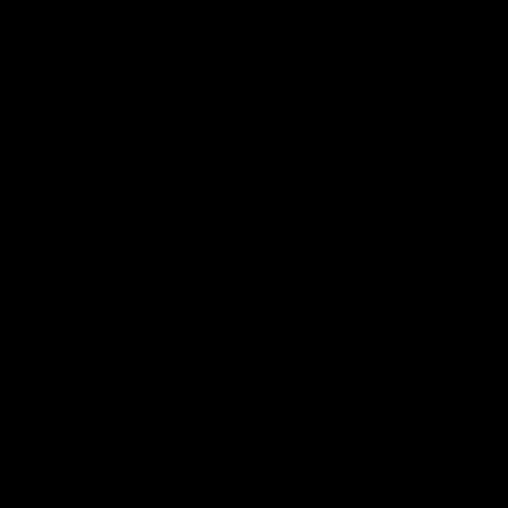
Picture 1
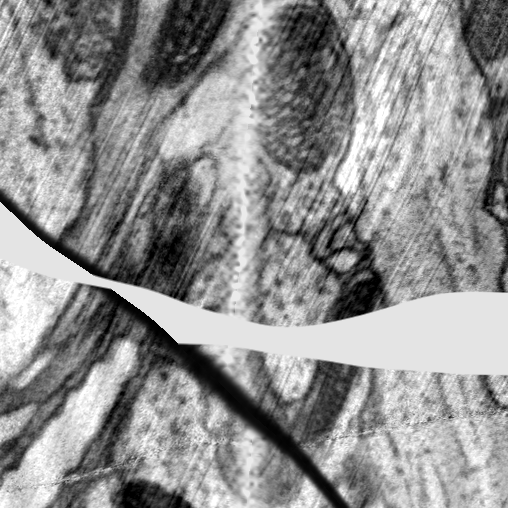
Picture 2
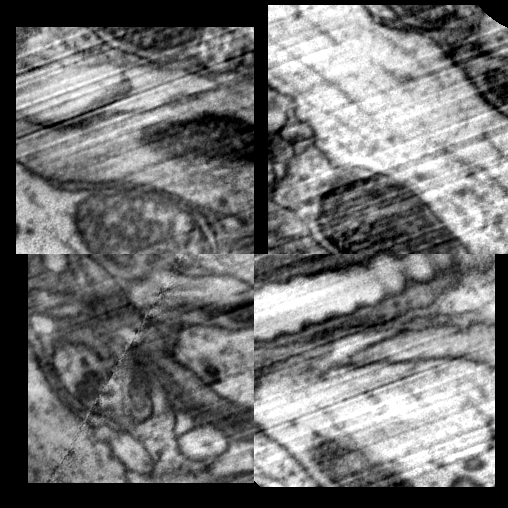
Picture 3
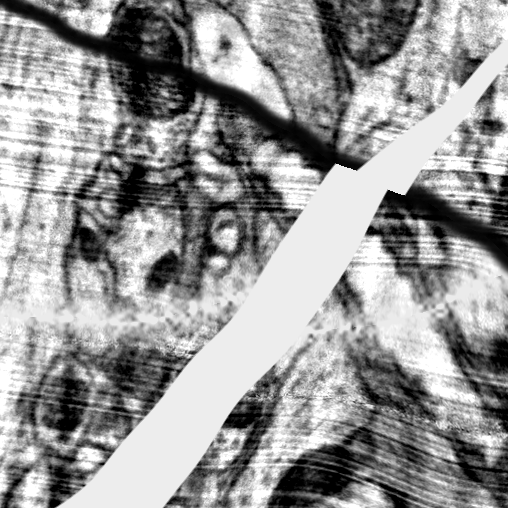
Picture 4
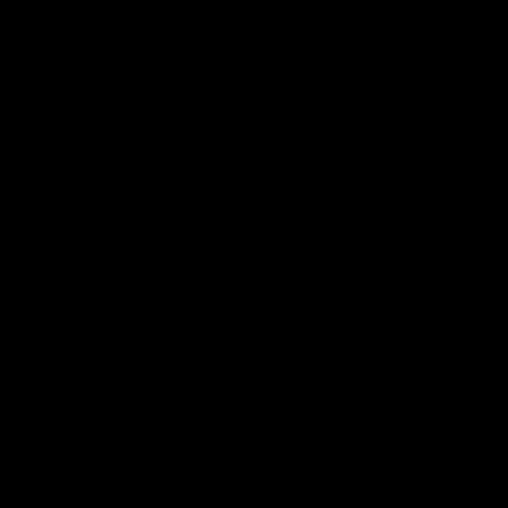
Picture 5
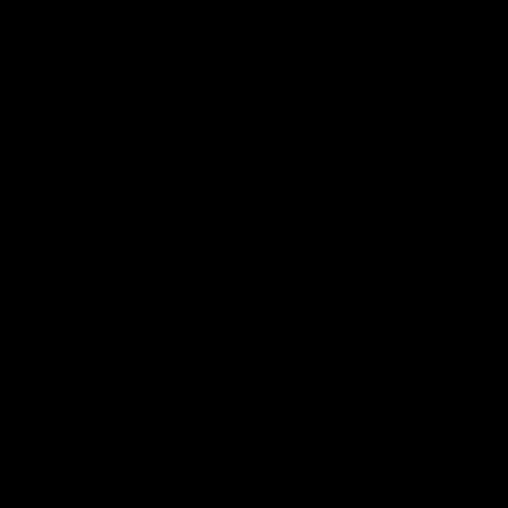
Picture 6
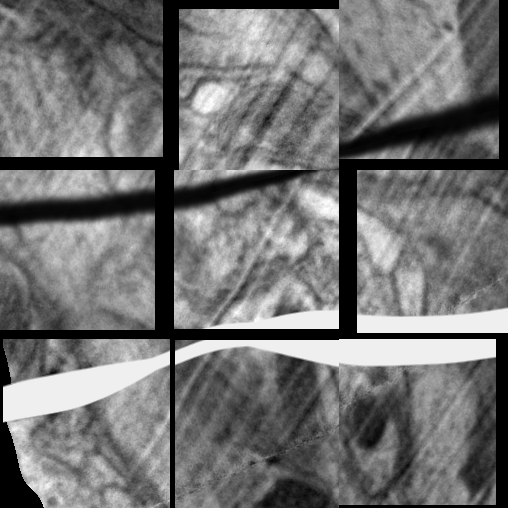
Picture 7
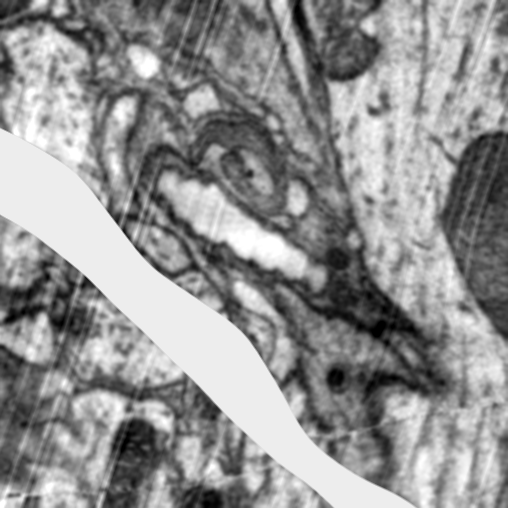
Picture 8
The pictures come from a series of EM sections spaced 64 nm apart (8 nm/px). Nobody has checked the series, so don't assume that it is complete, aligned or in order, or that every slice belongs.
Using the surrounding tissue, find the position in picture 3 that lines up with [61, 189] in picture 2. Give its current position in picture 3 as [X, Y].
[454, 389]

